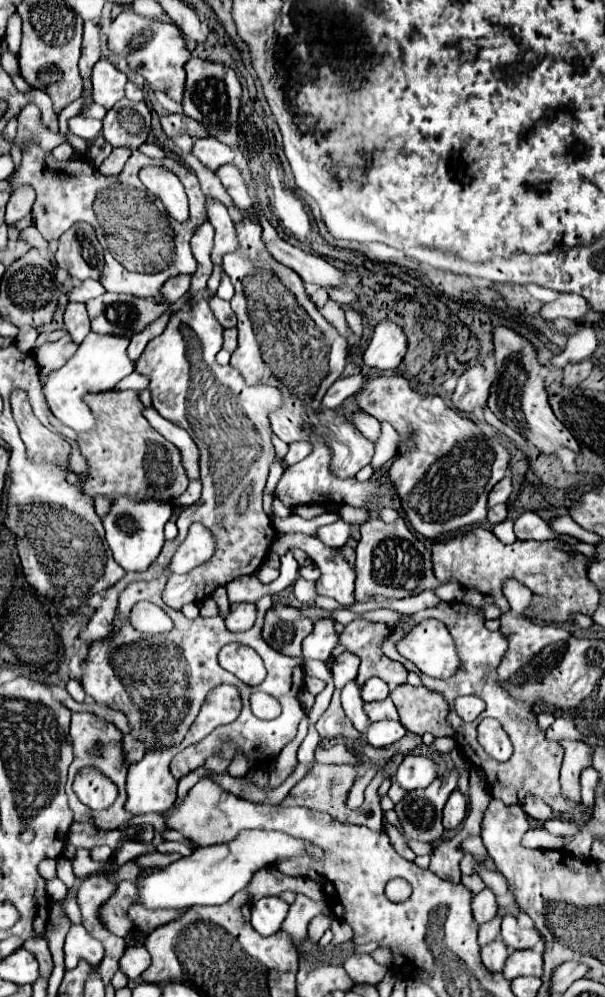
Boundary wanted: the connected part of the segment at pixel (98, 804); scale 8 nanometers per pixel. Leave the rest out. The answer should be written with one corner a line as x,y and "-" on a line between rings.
96,769
76,773
74,791
90,809
106,809
116,801
118,795
116,785
112,785
112,781
108,781
108,777
102,773
96,773

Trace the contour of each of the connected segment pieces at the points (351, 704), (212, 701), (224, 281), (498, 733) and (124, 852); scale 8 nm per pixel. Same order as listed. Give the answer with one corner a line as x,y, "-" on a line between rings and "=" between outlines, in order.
350,681
348,685
344,685
344,689
342,689
342,707
344,707
348,719
354,723
354,727
360,733
366,733
368,715
364,713
362,705
364,705
364,701
360,697
360,687
356,685
356,681
=
220,685
220,687
212,689
212,693
208,693
208,697
204,699
200,715
196,717
188,735
180,743
182,749
204,739
218,725
232,723
240,715
240,711
242,711
242,701
240,701
240,693
234,685
=
222,271
222,277
220,277
220,287
218,287
216,295
222,297
222,299
230,299
234,295
234,287
232,287
232,283
230,283
230,279
224,271
=
484,719
478,725
478,741
496,761
508,761
512,755
512,743
508,739
508,733
496,719
=
128,841
124,843
124,847
116,853
116,859
118,859
118,865
124,865
126,861
134,859
134,857
142,857
146,853
154,853
156,849
152,845
146,845
146,843
140,843
140,841

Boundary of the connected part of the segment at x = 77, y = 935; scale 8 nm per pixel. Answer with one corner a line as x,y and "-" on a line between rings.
72,925
68,935
66,935
66,943
64,943
64,969
72,969
78,965
80,959
86,959
90,963
92,969
98,969
102,957
104,957
104,947
100,941
92,939
84,927
80,925

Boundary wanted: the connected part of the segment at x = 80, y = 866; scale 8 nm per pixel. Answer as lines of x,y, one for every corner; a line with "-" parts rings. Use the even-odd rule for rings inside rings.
76,849
74,861
72,861
74,873
76,873
76,877
80,877
80,879
84,879
84,877
90,875
90,873
100,873
100,871
108,869
108,865
110,865
110,861
106,861
106,863
96,863
96,861
92,861
88,849

